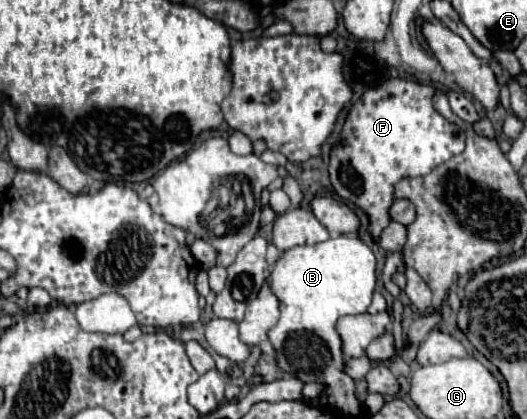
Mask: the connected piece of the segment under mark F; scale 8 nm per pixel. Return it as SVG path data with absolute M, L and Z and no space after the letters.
M387 79L381 85L365 91L347 113L347 119L341 129L341 141L331 149L329 157L329 175L331 183L339 197L355 203L369 215L369 233L379 241L381 231L389 225L389 207L393 203L393 187L403 177L419 177L431 173L441 163L449 161L453 155L459 155L465 149L465 131L449 123L433 107L435 87L409 81L409 79Z

